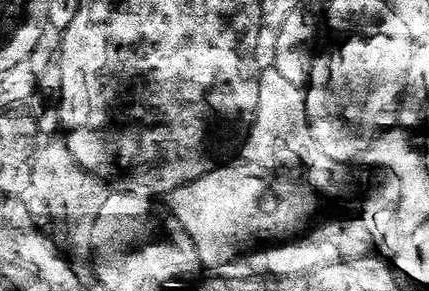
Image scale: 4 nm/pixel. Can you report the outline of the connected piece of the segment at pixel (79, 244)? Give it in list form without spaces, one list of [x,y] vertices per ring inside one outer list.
[[[50,138],[42,143],[37,145],[39,148],[35,150],[34,156],[29,157],[32,166],[32,192],[48,202],[53,227],[58,228],[57,239],[61,247],[70,254],[89,253],[92,222],[96,222],[96,214],[100,214],[104,198],[110,196],[111,189],[107,181],[86,170],[72,156],[72,150],[68,150],[65,139]]]

